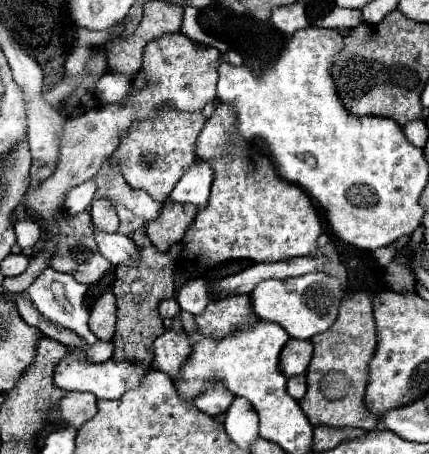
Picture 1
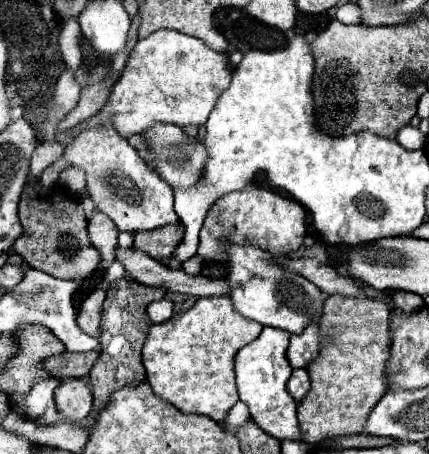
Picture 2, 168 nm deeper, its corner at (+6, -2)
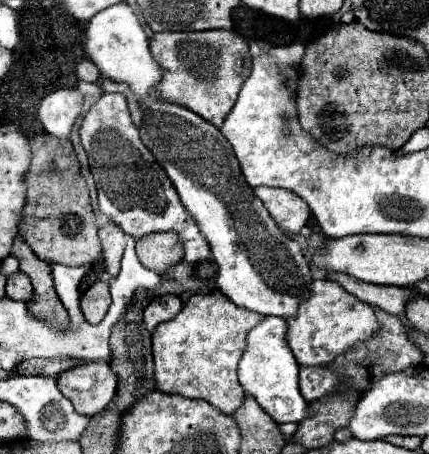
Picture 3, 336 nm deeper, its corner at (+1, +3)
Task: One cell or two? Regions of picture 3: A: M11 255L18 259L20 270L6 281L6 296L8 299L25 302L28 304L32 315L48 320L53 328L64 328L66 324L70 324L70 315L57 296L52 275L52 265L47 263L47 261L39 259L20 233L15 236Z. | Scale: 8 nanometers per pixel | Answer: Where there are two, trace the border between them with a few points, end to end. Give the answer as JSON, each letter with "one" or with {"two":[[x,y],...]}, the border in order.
{"A":{"two":[[19,270],[22,270],[28,276],[32,284],[32,299],[28,304]]}}

